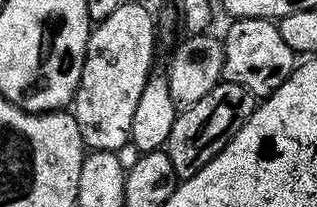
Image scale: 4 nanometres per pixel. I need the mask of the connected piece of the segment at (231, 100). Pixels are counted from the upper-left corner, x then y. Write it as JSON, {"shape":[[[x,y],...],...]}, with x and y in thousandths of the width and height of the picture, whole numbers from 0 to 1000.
{"shape":[[[700,386],[685,415],[662,425],[662,444],[650,444],[650,464],[625,483],[625,502],[577,517],[555,556],[549,618],[536,618],[524,710],[558,865],[609,860],[628,821],[650,812],[650,792],[675,773],[675,754],[688,754],[688,734],[700,734],[713,696],[726,696],[763,599],[789,580],[811,507],[808,459],[763,425],[763,406]]]}

